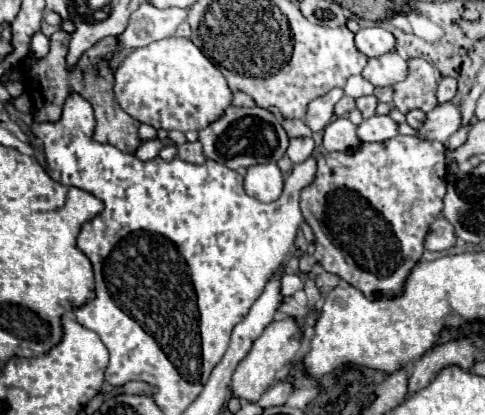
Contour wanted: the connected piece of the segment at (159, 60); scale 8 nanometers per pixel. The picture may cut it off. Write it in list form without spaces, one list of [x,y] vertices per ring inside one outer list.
[[[170,36],[132,50],[114,76],[114,94],[122,110],[154,128],[180,132],[200,130],[220,118],[232,100],[222,72],[188,38]]]

